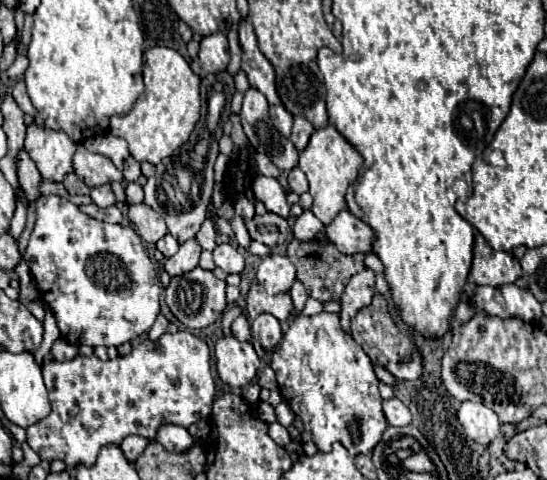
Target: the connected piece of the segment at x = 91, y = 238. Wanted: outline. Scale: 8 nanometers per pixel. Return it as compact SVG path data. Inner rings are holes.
M42 195L36 201L38 217L30 235L24 261L28 263L44 303L52 309L62 339L74 345L122 345L134 337L146 333L160 313L160 289L162 283L154 271L154 265L130 225L112 225L84 215L74 203L60 195Z

